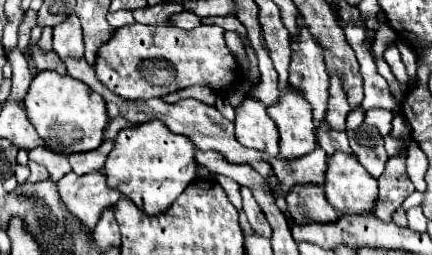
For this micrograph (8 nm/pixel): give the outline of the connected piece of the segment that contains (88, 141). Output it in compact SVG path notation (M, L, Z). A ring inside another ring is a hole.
M56 71L36 73L26 93L24 105L28 111L28 121L46 141L46 147L56 153L72 155L80 151L92 151L102 143L104 127L108 123L104 99L94 93L86 83L70 75L60 75Z

